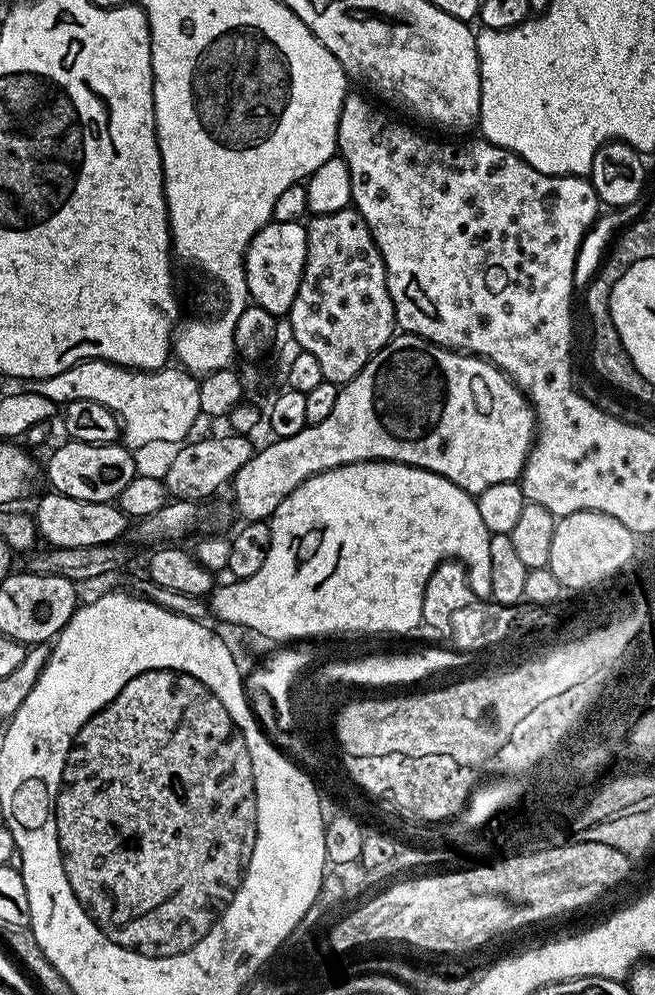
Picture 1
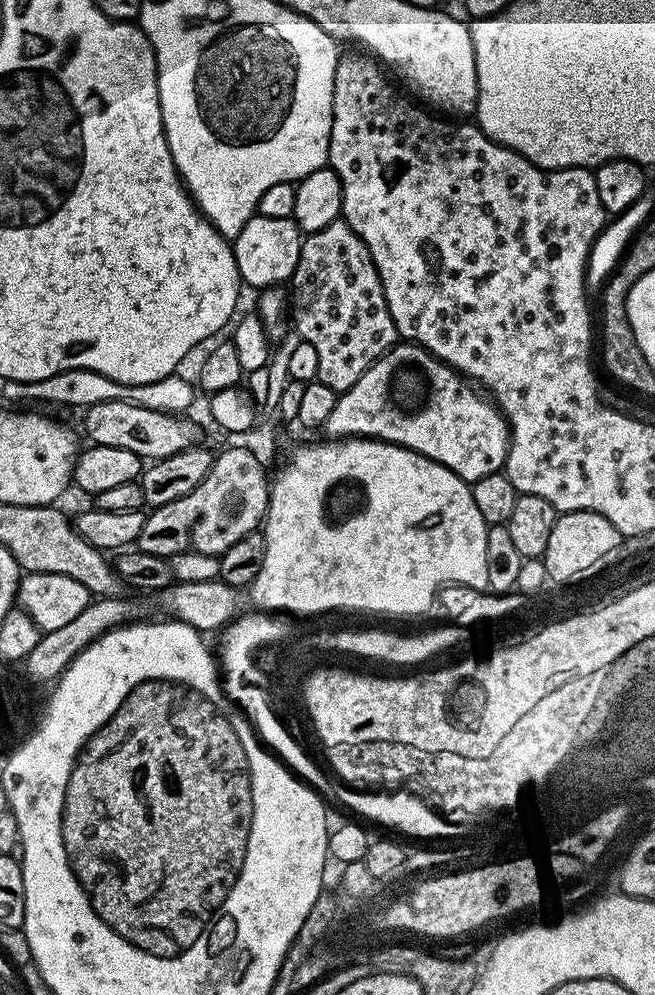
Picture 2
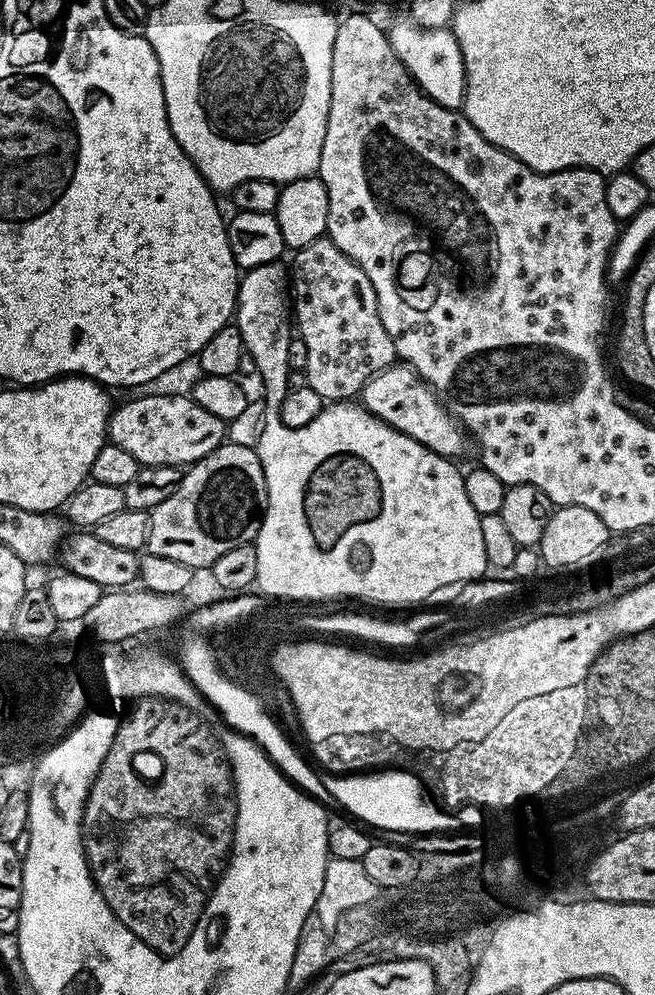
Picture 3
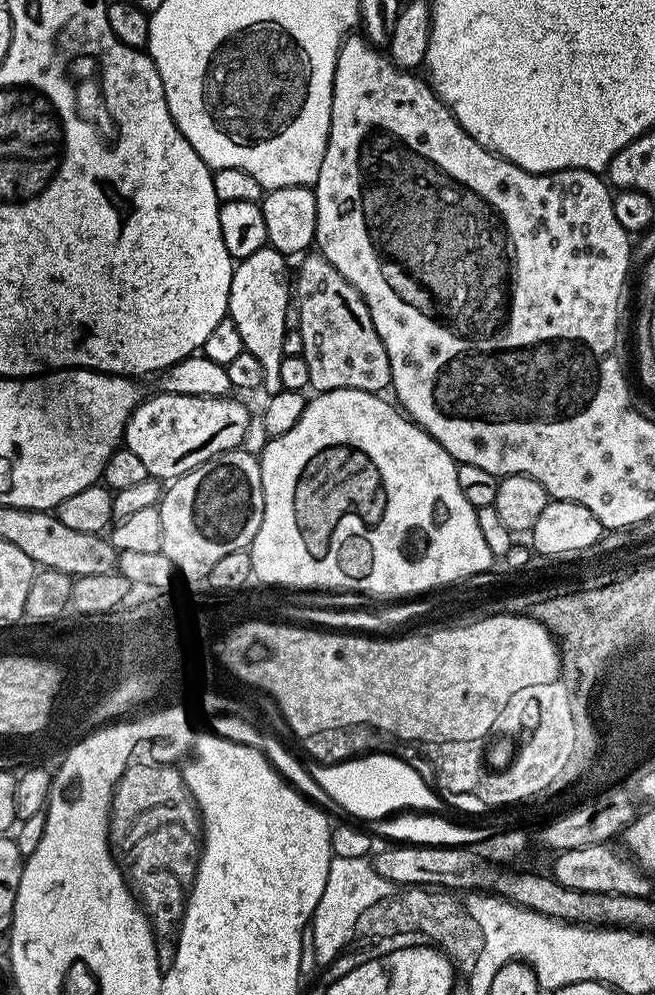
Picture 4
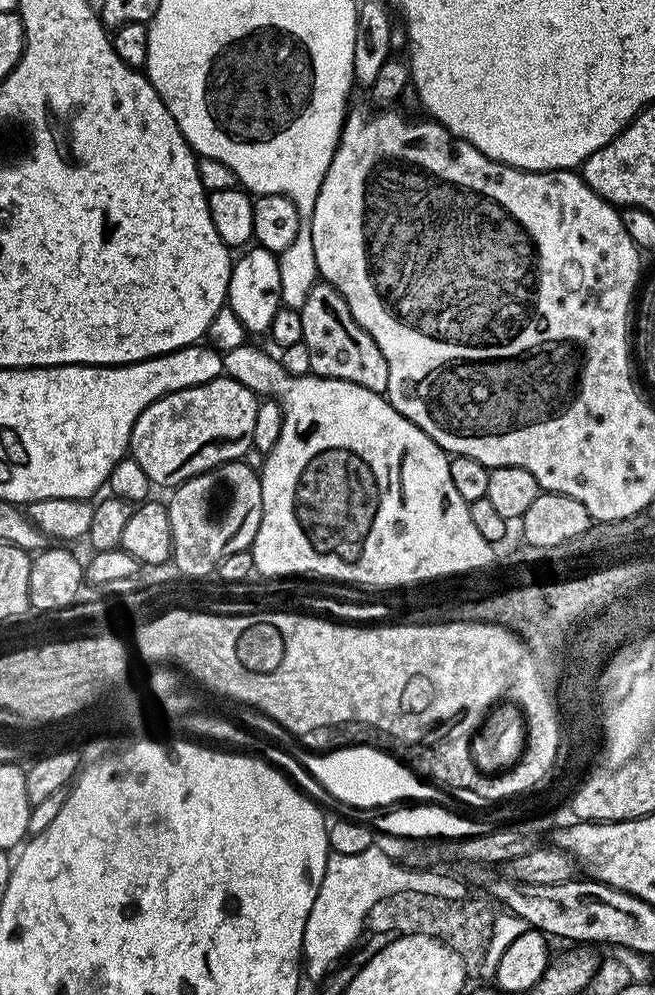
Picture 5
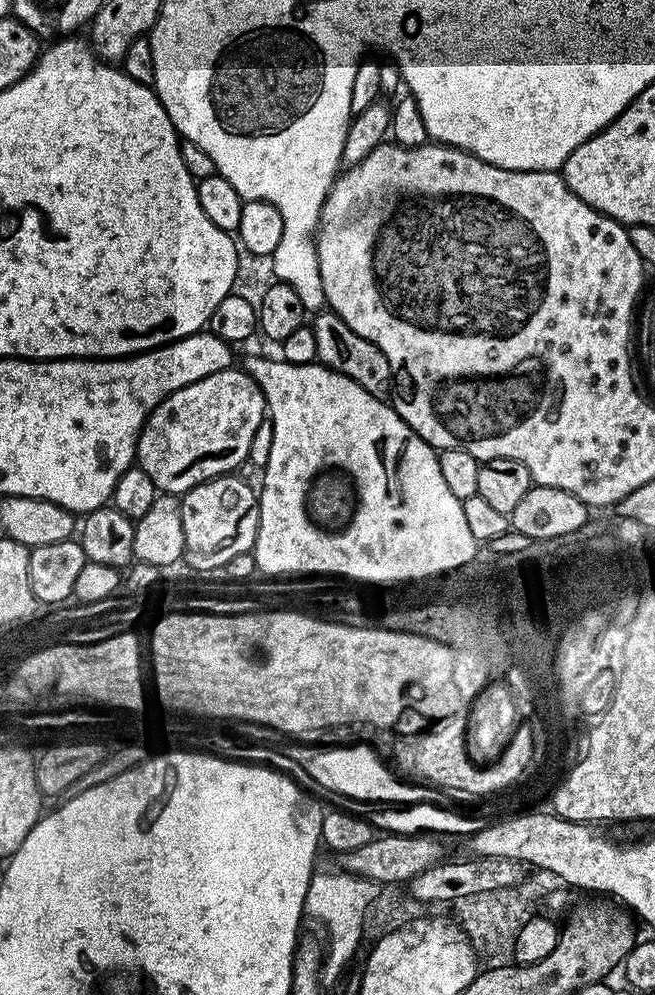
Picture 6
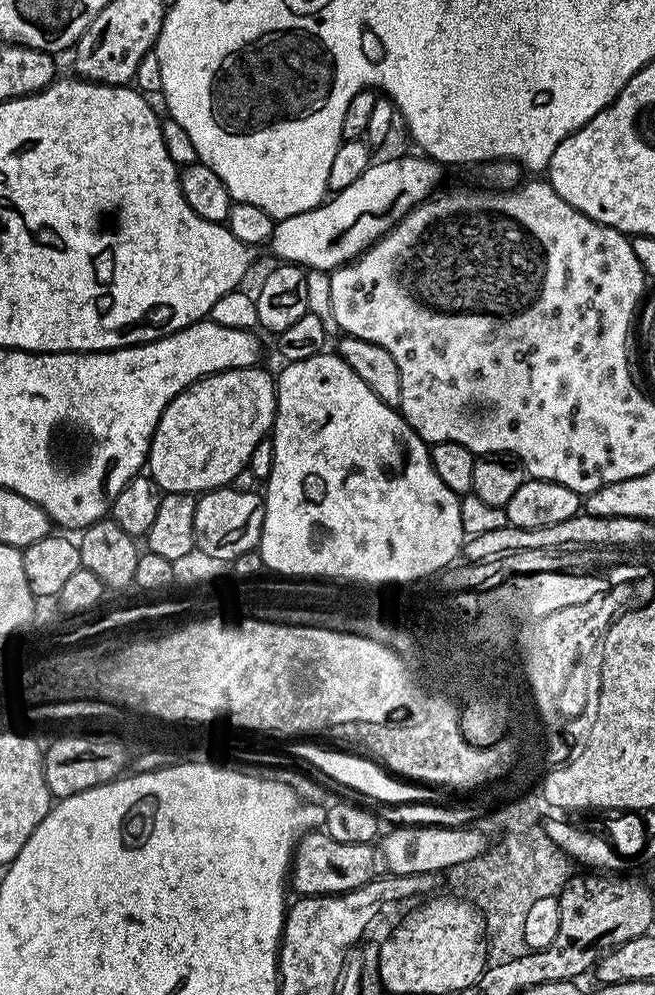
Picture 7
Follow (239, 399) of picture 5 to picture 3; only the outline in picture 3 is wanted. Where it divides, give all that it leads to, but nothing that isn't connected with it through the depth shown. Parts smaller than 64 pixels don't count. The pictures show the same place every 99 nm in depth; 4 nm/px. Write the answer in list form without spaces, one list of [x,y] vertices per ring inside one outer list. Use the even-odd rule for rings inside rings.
[[[191,395],[174,397],[138,398],[125,400],[113,407],[108,418],[107,439],[122,446],[142,466],[174,466],[183,469],[196,464],[206,454],[225,443],[226,421],[202,410]]]

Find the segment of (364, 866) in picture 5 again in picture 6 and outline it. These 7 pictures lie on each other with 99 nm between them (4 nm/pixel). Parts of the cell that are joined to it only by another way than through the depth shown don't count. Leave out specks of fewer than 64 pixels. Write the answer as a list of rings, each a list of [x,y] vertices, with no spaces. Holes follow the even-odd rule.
[[[346,870],[341,872],[315,873],[307,887],[305,915],[316,918],[325,928],[328,936],[328,952],[324,956],[323,975],[328,979],[341,979],[350,961],[363,941],[363,916],[366,908],[379,894],[380,886],[372,880],[356,876]]]

